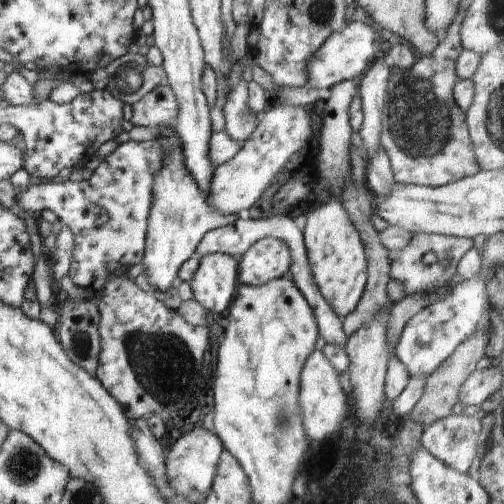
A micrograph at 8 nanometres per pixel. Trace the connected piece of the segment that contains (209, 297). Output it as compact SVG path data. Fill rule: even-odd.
M228 254L201 256L190 282L194 299L212 313L224 312L232 304L238 288L238 263Z

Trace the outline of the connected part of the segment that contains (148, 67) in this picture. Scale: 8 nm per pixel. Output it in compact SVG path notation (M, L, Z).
M124 54L104 68L108 74L106 90L124 104L138 102L160 82L165 82L166 75L162 66L148 64L146 55Z

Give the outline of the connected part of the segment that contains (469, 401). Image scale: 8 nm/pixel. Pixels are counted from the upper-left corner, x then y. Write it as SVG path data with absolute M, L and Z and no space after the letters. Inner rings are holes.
M498 367L474 369L460 386L458 402L464 406L481 406L492 394L500 390L502 374Z

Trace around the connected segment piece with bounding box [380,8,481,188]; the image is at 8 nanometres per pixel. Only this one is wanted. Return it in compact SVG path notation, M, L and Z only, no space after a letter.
M459 8L450 28L441 35L440 44L430 54L424 55L408 70L390 75L386 86L386 102L382 110L380 144L388 155L395 182L436 188L472 176L481 169L474 156L473 144L466 126L466 113L456 104L452 94L458 81L455 64L463 50L460 44L460 28L464 14L466 11Z

